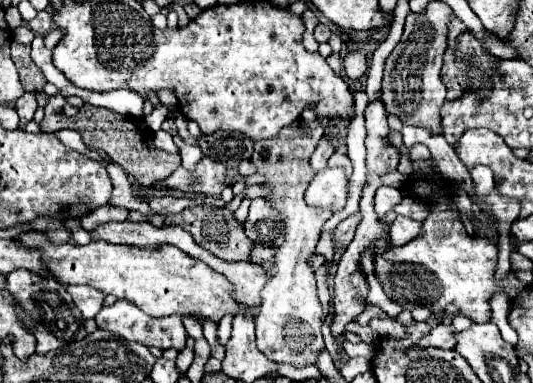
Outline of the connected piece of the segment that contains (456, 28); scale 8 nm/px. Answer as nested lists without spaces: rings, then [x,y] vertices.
[[[454,17],[454,19],[450,21],[450,31],[448,31],[448,45],[450,45],[450,47],[454,45],[456,37],[458,37],[462,31],[466,31],[466,25],[464,25],[458,17]]]

